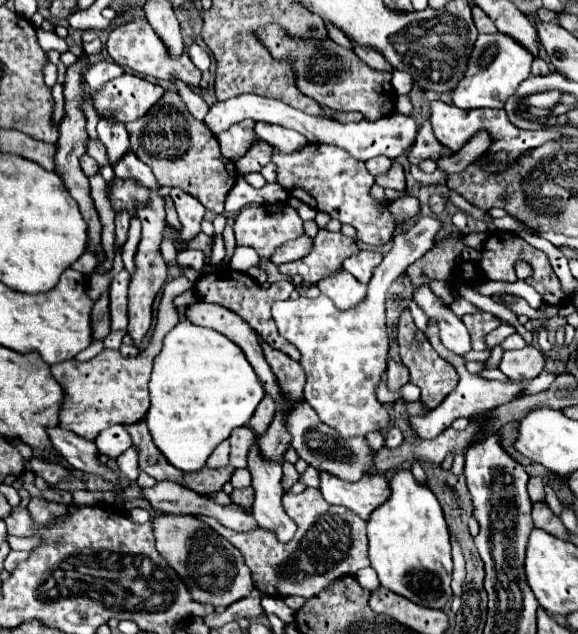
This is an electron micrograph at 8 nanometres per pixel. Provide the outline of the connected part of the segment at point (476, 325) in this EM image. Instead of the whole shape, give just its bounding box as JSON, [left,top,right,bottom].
[463,311,501,351]

